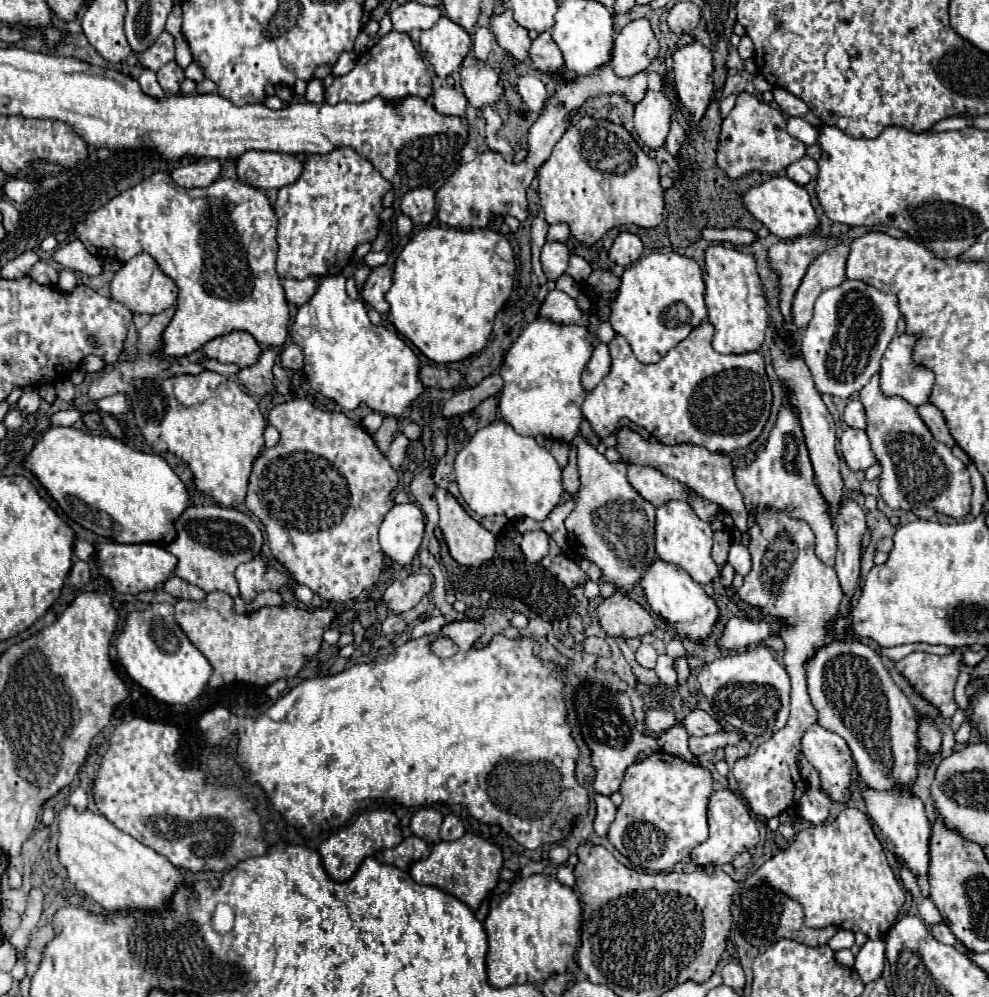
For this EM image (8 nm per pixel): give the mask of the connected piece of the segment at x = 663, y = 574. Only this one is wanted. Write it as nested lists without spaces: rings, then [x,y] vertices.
[[[656,559],[656,563],[646,571],[646,577],[642,579],[640,585],[646,593],[652,611],[660,615],[664,621],[672,623],[680,637],[696,643],[704,643],[710,637],[712,627],[720,617],[720,609],[684,569],[680,569],[678,565],[664,563],[662,559]]]

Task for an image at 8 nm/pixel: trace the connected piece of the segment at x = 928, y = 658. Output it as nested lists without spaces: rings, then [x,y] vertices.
[[[958,651],[944,655],[944,657],[928,655],[928,653],[910,653],[896,663],[896,671],[900,671],[902,677],[914,687],[914,691],[918,695],[922,695],[928,703],[932,703],[940,711],[942,717],[950,719],[954,715],[954,711],[958,709],[956,701],[954,701],[954,685],[956,685],[958,671],[960,671],[958,657],[960,657]]]

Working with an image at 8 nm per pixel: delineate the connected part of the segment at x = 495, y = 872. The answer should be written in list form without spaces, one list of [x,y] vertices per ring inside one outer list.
[[[466,833],[458,841],[440,841],[438,845],[434,845],[428,859],[416,861],[410,867],[410,875],[416,883],[432,885],[444,893],[450,893],[464,905],[468,905],[472,911],[476,911],[482,899],[498,885],[500,869],[502,869],[502,851],[496,845],[484,841],[482,837]]]

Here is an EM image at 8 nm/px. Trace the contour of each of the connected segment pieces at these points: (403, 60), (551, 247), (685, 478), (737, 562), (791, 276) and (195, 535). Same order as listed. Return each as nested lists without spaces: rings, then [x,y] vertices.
[[[390,31],[372,49],[360,55],[360,59],[356,61],[356,67],[348,75],[336,77],[334,83],[326,89],[326,101],[332,105],[336,105],[338,101],[364,103],[376,95],[382,95],[386,99],[402,99],[408,95],[418,95],[422,99],[428,99],[432,95],[430,73],[420,53],[412,45],[412,39],[406,33]]]
[[[546,241],[542,247],[542,269],[550,281],[556,281],[568,267],[570,251],[564,243]]]
[[[628,427],[618,429],[614,435],[616,435],[616,451],[620,453],[620,459],[624,463],[628,463],[628,465],[630,463],[648,465],[648,467],[654,467],[654,469],[662,471],[664,475],[668,475],[672,479],[682,481],[684,485],[694,489],[700,497],[722,505],[724,511],[732,517],[734,527],[740,533],[748,531],[748,511],[744,507],[742,495],[738,493],[736,481],[734,481],[734,467],[732,467],[732,457],[730,455],[716,455],[716,453],[710,453],[708,449],[704,449],[700,445],[690,445],[690,443],[664,445],[660,441],[646,441],[638,433],[630,431]]]
[[[734,543],[730,547],[730,555],[728,561],[732,563],[732,567],[736,569],[736,573],[740,575],[748,575],[752,569],[752,559],[750,559],[750,551],[744,543]]]
[[[798,237],[792,241],[780,241],[770,247],[772,269],[780,275],[782,293],[780,293],[780,311],[784,317],[784,329],[796,335],[796,325],[792,323],[790,307],[792,297],[808,269],[808,265],[824,253],[828,243],[822,237]]]
[[[204,505],[204,507],[188,507],[186,513],[176,521],[176,539],[164,545],[172,555],[178,557],[178,567],[174,571],[176,577],[210,591],[224,591],[230,597],[238,597],[238,581],[234,571],[240,563],[248,563],[256,559],[262,551],[264,537],[250,515],[240,509],[220,507],[220,505]]]

